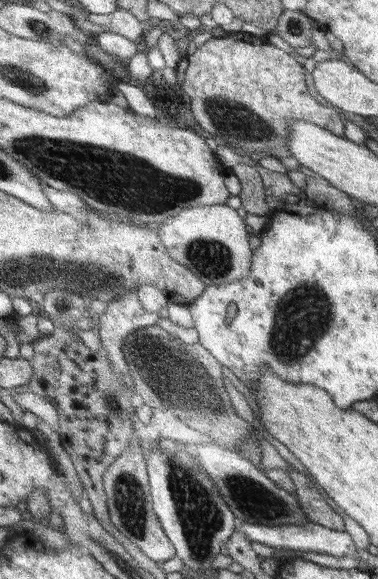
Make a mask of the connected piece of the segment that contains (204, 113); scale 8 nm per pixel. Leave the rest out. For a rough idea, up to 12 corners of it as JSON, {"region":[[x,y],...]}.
{"region":[[232,32],[178,65],[207,136],[287,149],[308,120],[344,137],[277,40]]}

